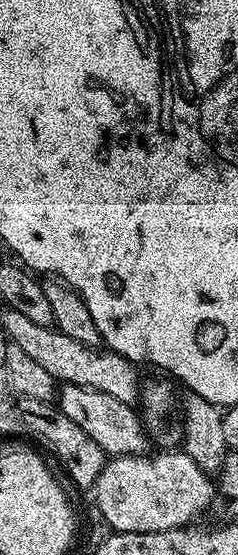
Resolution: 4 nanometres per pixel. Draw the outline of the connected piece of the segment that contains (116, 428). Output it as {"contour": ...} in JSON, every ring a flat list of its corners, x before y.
{"contour":[[64,384,56,392,56,406,61,408,95,445,105,450,106,456,115,455,138,455,144,456,148,447,151,447,151,440,145,433,145,424,141,422,138,412,132,406,123,401,115,401,115,397,107,397,107,393,99,393,99,389,80,387,79,385]]}

